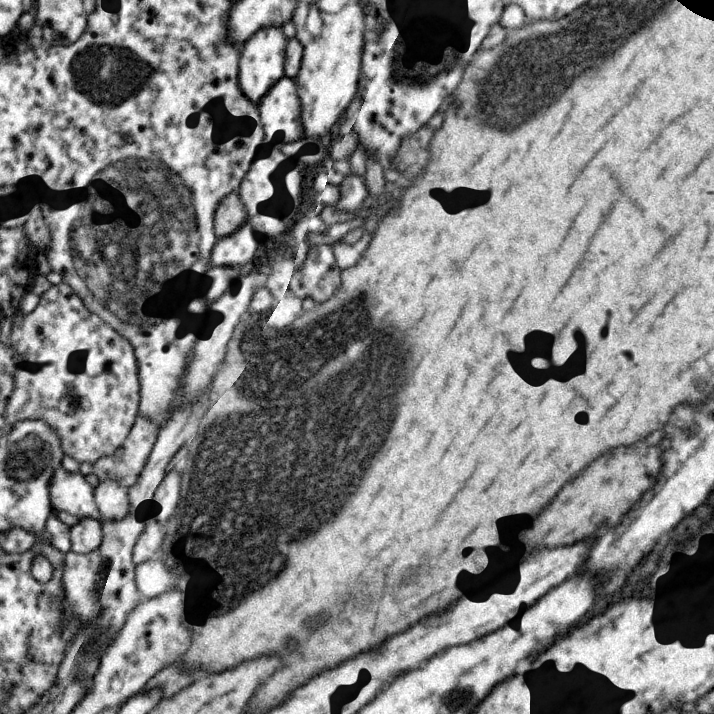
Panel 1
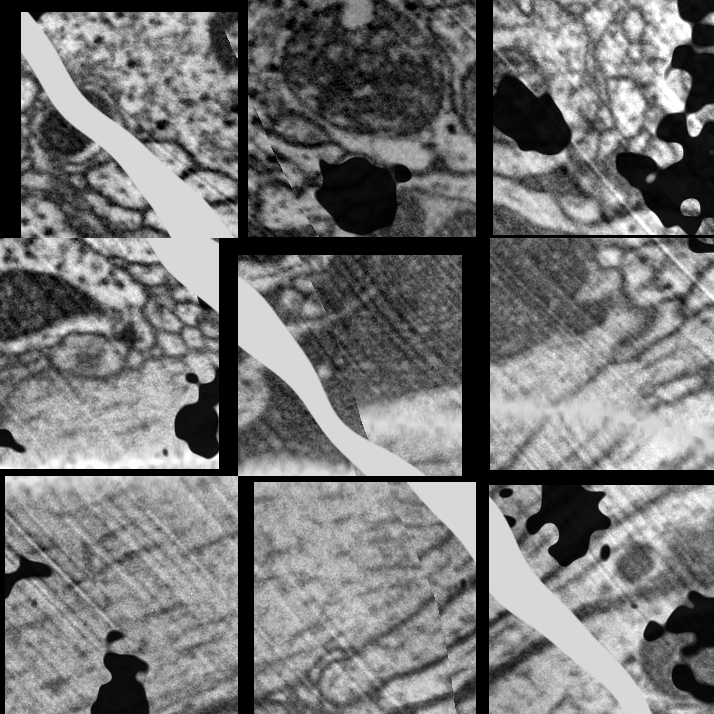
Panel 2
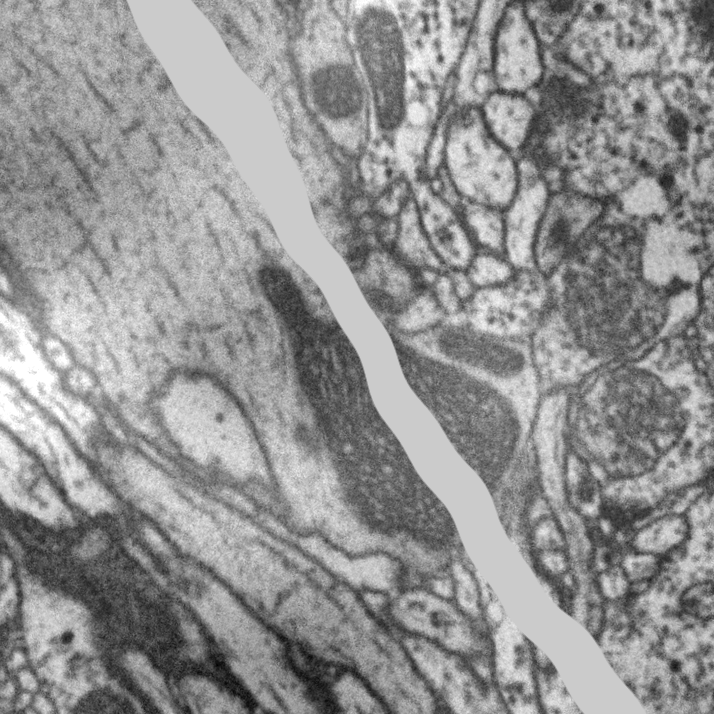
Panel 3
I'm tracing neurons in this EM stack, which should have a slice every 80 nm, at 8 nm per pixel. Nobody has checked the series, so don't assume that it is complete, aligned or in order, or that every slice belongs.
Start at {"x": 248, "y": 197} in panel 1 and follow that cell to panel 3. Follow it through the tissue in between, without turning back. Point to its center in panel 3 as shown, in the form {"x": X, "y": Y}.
{"x": 487, "y": 229}

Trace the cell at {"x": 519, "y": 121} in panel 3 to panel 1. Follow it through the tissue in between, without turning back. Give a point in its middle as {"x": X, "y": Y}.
{"x": 278, "y": 112}

